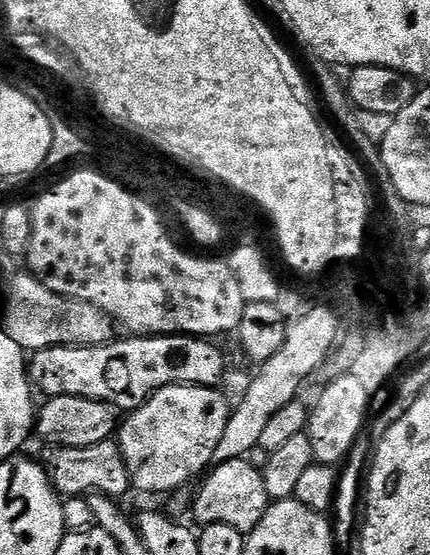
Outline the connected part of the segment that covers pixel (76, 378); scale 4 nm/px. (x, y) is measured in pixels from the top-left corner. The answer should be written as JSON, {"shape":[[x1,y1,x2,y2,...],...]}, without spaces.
{"shape":[[175,334,172,336,140,336,135,335,133,338,126,338,130,340,121,340,115,338,108,344,97,344,96,346,88,346,87,348,65,348,64,346,56,346,55,348,46,348,42,352,35,352,29,357,28,371,30,379,35,389,42,388,43,397,49,398,51,396,83,396,84,398,92,398,100,402,108,402,112,407,121,410,123,413,129,414,135,408,139,408,142,404,146,403,147,399,159,392,161,388,167,388,173,384,195,384,201,388,209,388,217,385,218,379,226,372,226,356,217,348,213,339,205,336,187,336,185,334]]}

